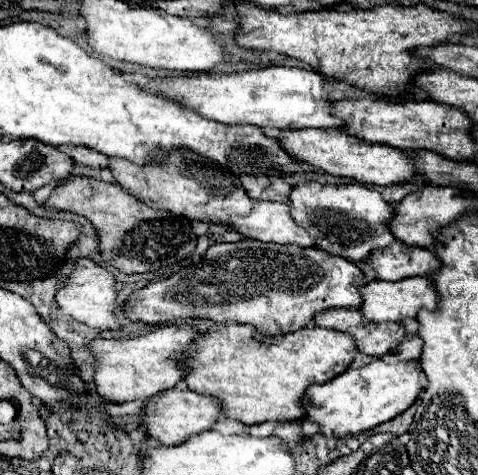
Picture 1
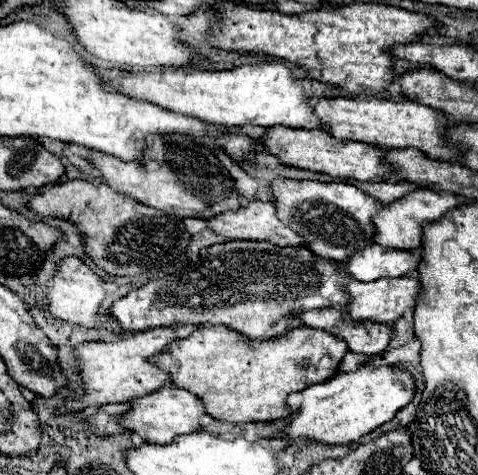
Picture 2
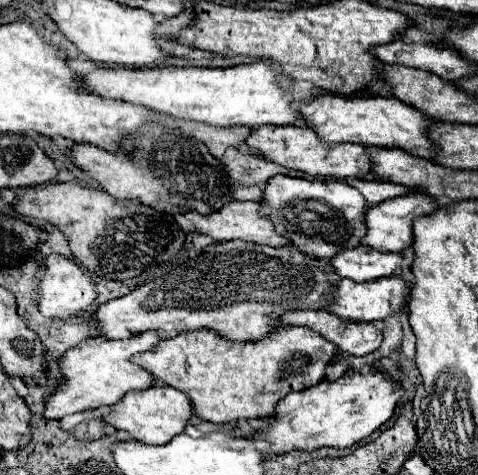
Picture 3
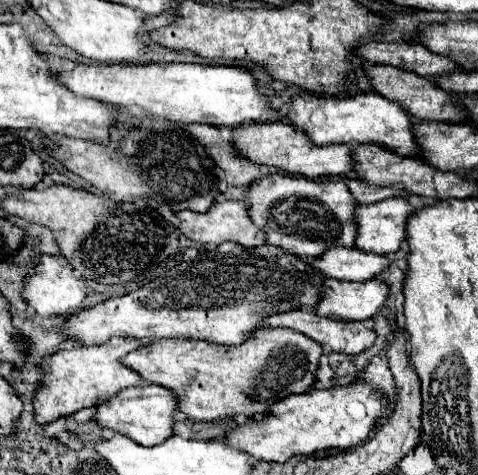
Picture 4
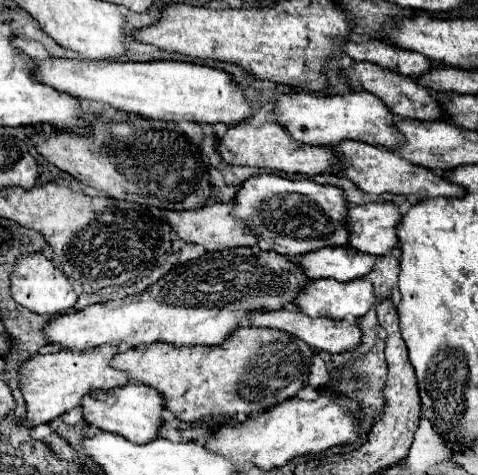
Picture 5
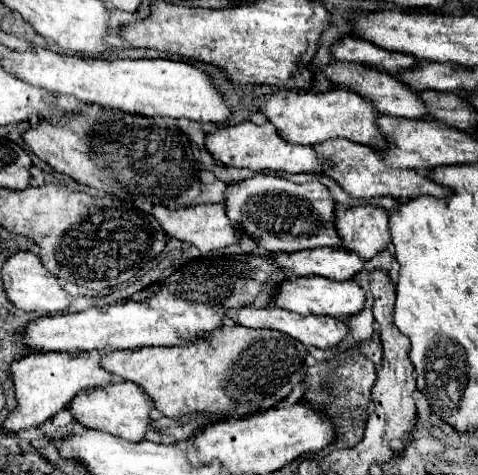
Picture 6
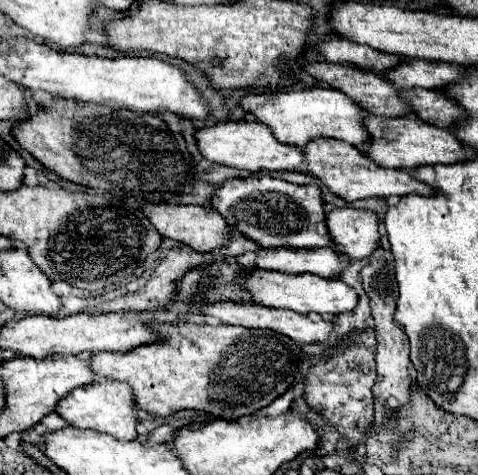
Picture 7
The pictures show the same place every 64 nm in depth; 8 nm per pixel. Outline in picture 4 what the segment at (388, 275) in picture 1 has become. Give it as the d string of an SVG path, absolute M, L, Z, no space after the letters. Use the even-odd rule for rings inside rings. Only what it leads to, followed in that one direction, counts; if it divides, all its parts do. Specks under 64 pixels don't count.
M328 248L324 256L316 258L310 266L316 272L322 272L324 278L336 278L336 280L348 280L348 282L364 282L378 276L386 266L390 264L390 258L378 256L372 252L362 252L358 248Z

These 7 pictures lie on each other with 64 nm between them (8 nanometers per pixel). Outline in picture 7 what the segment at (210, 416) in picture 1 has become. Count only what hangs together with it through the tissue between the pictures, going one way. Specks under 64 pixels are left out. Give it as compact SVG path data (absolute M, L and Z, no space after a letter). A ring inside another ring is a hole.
M106 378L96 380L96 384L84 384L84 388L76 388L76 392L68 392L64 400L54 408L54 412L64 418L68 426L88 428L96 432L110 434L116 440L134 440L136 434L136 406L132 400L132 388L128 384L112 382Z

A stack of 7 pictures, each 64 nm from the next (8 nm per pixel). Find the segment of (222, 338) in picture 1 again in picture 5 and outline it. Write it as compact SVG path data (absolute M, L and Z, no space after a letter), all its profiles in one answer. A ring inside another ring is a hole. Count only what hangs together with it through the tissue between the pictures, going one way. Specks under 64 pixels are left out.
M244 326L232 332L232 340L218 346L170 346L154 342L148 346L118 352L110 362L112 368L126 372L130 380L142 382L164 396L164 408L184 422L206 420L210 416L252 416L266 412L270 406L292 398L304 388L310 374L314 350L296 336Z

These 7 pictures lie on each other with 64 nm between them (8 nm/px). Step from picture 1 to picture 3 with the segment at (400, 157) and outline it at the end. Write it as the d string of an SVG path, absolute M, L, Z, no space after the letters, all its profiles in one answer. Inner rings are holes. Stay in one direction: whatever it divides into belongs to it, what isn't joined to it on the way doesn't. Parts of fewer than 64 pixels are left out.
M268 126L254 128L248 134L246 144L258 150L266 160L276 162L288 170L298 170L308 176L336 176L336 178L364 178L370 170L370 158L366 154L366 146L360 144L328 144L318 140L318 136L306 126Z

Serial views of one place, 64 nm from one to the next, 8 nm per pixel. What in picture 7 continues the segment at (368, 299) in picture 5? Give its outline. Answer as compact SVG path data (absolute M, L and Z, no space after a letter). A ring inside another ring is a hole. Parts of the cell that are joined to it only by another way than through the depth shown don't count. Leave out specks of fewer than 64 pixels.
M252 270L244 276L248 292L252 292L252 302L272 308L290 308L300 314L318 312L318 314L342 314L356 308L358 296L356 292L340 280L320 278L314 274L286 274L286 272L270 272L270 270Z

